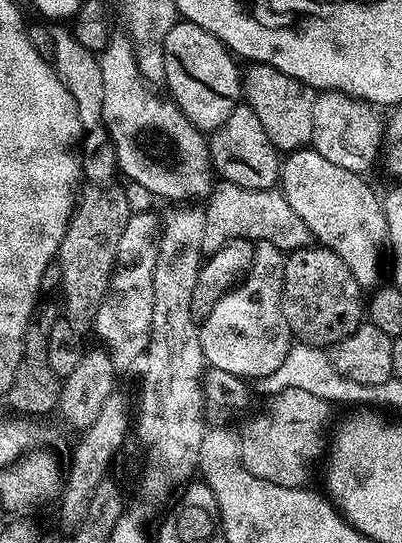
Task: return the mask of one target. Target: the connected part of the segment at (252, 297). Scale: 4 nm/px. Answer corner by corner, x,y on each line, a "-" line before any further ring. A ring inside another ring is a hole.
260,240
255,243
254,259
249,261
244,279
231,288
228,294
224,294
224,298
216,302
216,310
212,310
212,314
200,322
200,346
209,367
236,374
247,382
257,382
263,376
280,369
292,345
292,333
282,309
286,257
287,253
281,252
272,242

